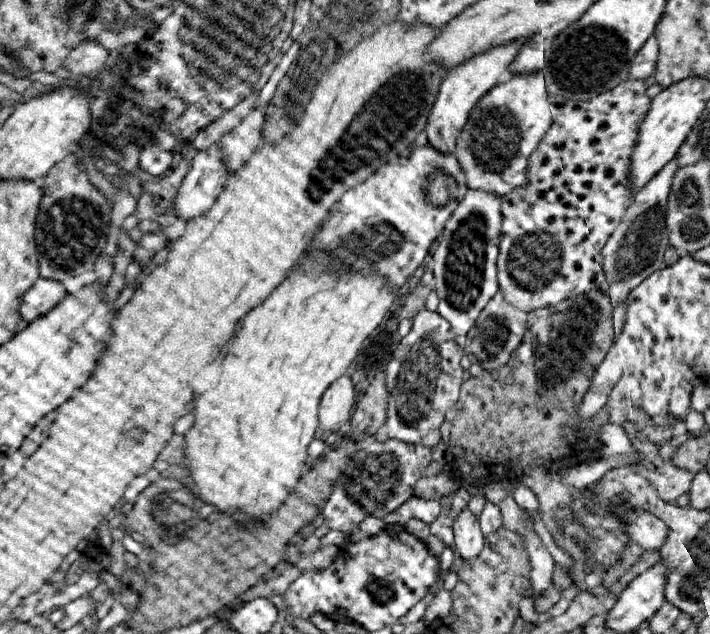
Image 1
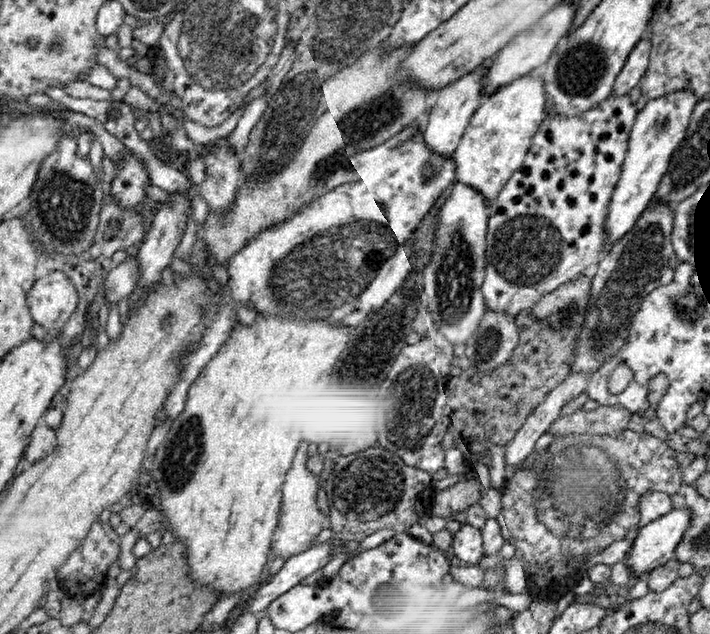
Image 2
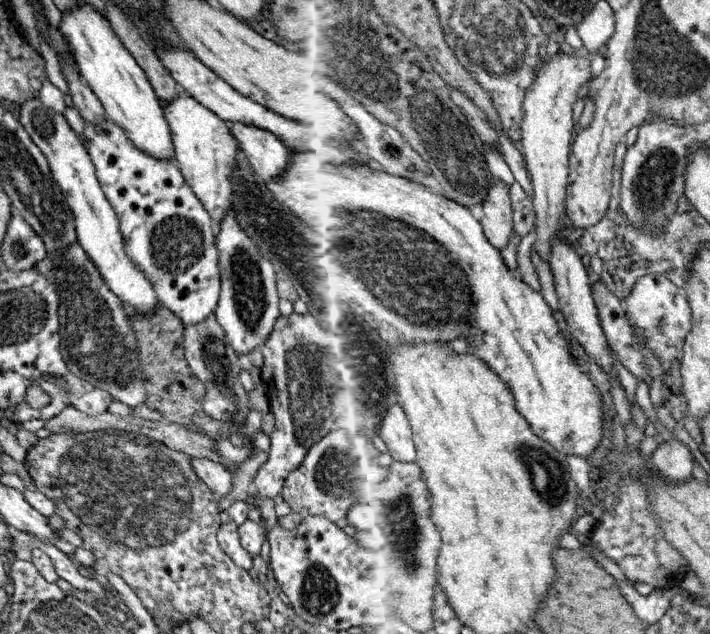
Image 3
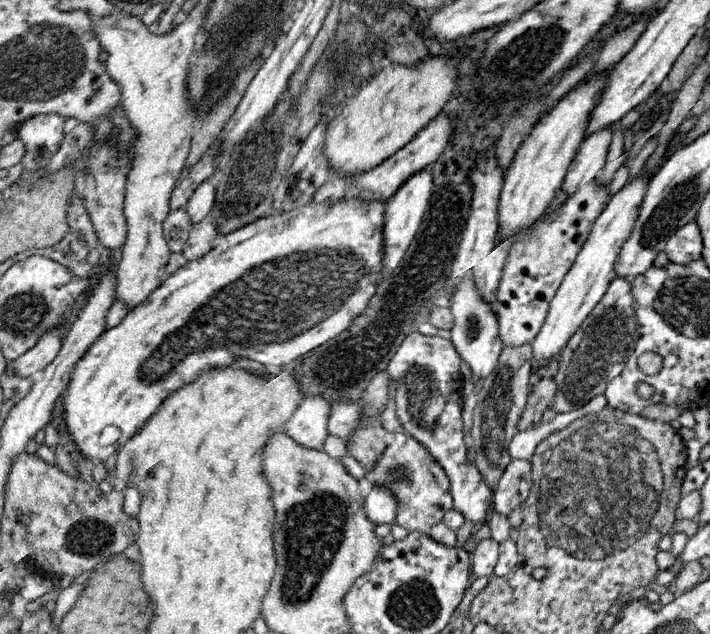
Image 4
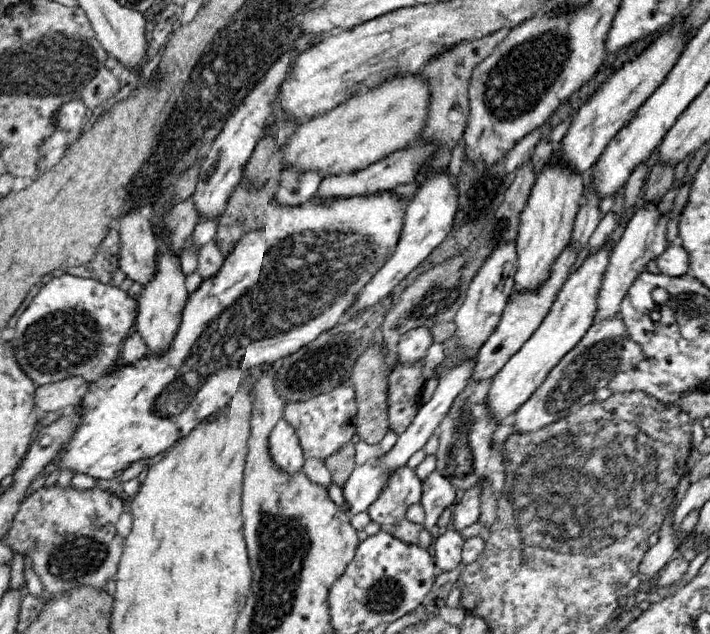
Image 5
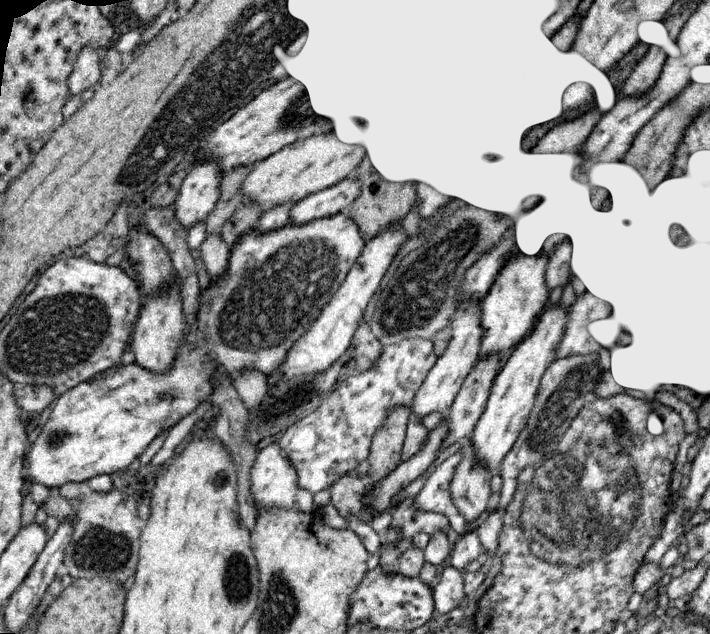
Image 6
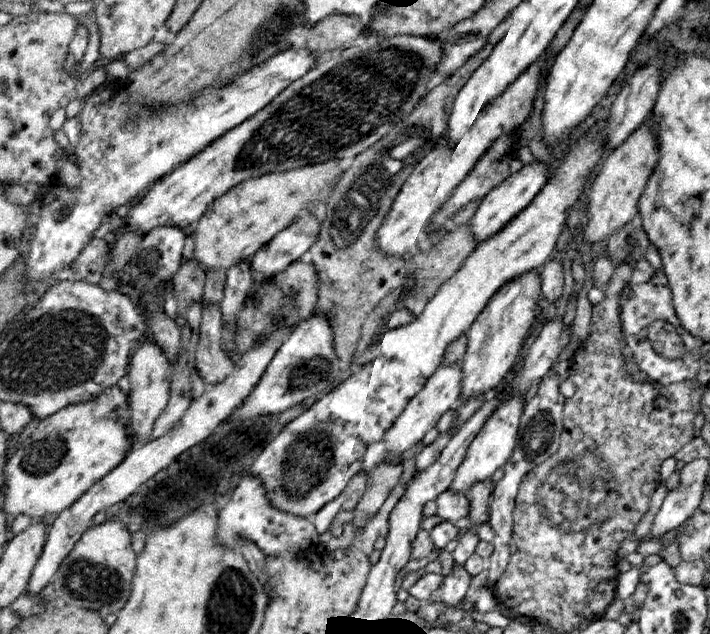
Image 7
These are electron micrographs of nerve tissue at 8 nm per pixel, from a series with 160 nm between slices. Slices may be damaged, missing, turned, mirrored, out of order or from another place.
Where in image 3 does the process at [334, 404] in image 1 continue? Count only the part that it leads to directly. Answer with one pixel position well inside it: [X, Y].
[393, 430]

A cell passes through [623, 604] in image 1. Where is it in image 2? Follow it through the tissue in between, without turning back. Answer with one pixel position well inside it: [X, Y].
[655, 545]

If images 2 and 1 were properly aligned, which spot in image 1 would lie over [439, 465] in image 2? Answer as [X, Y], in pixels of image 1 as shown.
[440, 457]

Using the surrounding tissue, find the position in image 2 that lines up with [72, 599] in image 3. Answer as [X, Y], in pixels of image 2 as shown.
[641, 611]

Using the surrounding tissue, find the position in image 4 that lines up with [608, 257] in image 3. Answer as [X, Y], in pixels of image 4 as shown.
[74, 247]

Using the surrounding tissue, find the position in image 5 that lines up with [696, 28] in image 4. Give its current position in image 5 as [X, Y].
[703, 29]

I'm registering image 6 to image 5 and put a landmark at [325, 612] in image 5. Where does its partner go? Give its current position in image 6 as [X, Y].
[325, 623]

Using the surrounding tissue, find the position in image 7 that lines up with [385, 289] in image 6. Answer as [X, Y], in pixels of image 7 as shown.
[388, 303]

